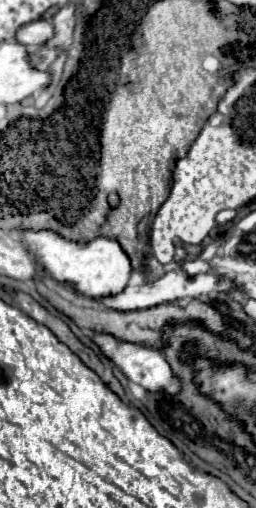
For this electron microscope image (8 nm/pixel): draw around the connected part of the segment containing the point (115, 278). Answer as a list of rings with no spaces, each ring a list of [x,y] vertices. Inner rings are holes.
[[[44,228],[44,230],[20,230],[20,236],[24,238],[24,244],[36,264],[52,276],[58,284],[70,284],[70,288],[90,300],[100,300],[108,296],[120,294],[130,280],[132,264],[128,254],[122,250],[118,240],[98,236],[90,242],[74,242],[62,238],[56,230]]]

